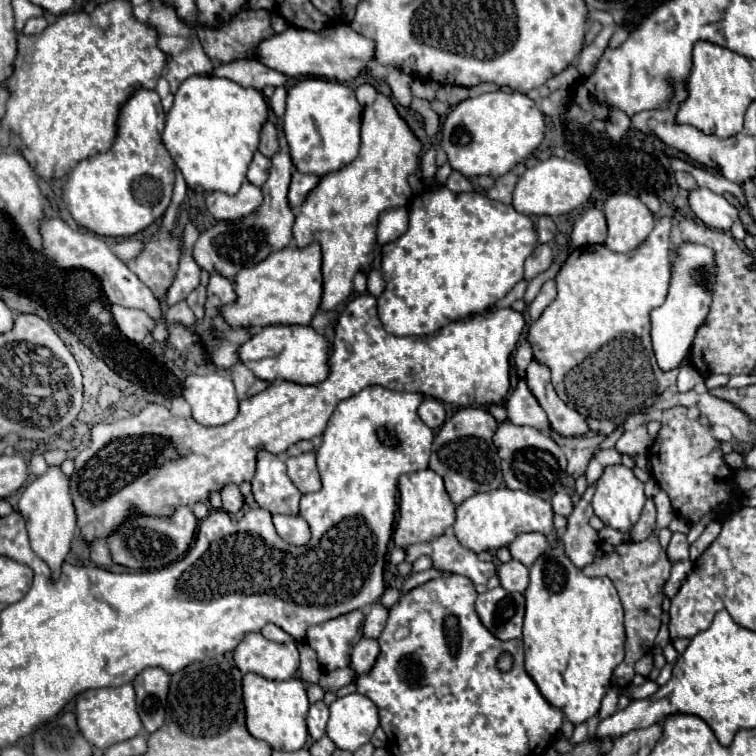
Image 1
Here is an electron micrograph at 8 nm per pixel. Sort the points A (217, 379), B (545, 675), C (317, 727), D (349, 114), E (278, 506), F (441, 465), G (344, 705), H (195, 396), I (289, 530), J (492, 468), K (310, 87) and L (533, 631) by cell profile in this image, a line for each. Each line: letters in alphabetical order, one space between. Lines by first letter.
A H
B L
C
D K
E
F J
G
I

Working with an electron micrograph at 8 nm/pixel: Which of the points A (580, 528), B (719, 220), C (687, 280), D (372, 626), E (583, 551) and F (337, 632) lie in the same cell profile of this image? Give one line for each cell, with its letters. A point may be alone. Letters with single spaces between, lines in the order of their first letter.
A E
B
C
D
F

